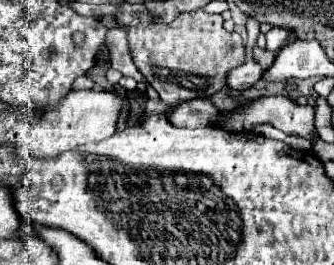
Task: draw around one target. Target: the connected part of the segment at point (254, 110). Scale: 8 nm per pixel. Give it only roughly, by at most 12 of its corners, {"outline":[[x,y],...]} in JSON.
{"outline":[[267,95],[221,117],[231,131],[271,123],[315,151],[315,109]]}

